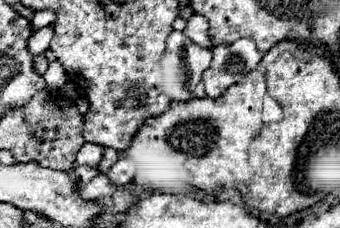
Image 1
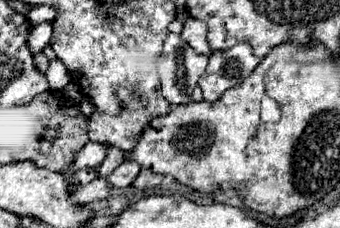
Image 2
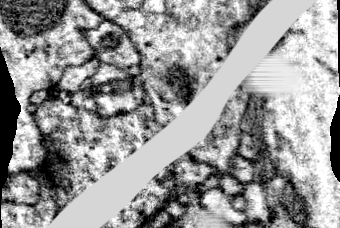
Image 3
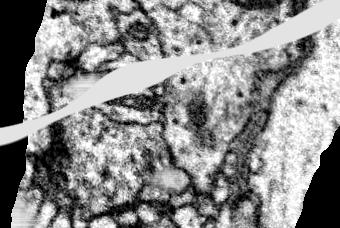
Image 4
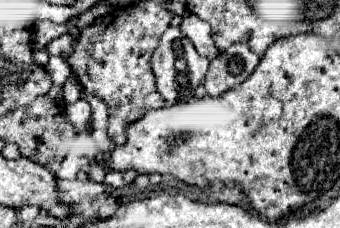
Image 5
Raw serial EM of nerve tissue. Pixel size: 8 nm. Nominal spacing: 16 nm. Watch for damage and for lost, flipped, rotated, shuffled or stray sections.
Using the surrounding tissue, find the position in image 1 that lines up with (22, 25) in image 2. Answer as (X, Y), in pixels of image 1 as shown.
(25, 28)

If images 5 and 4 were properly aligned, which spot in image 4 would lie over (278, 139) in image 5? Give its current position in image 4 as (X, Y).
(223, 15)

